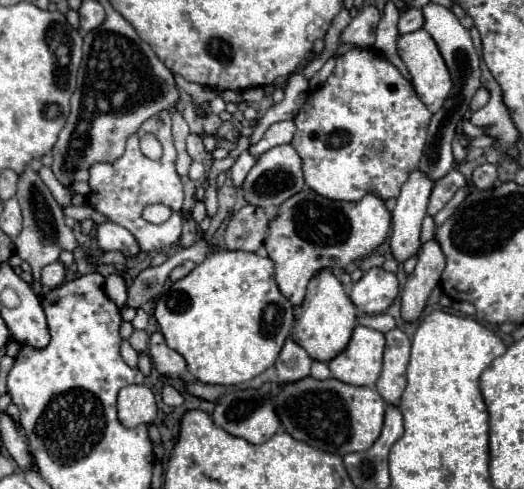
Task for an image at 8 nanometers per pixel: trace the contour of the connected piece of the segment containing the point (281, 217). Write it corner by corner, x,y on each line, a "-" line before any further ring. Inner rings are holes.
312,189
296,193
270,219
266,237
266,251
274,261
278,289
292,305
300,305
314,273
324,267
342,269
348,263
370,255
388,237
390,223
392,215
386,209
384,199
372,193
356,203
330,201

